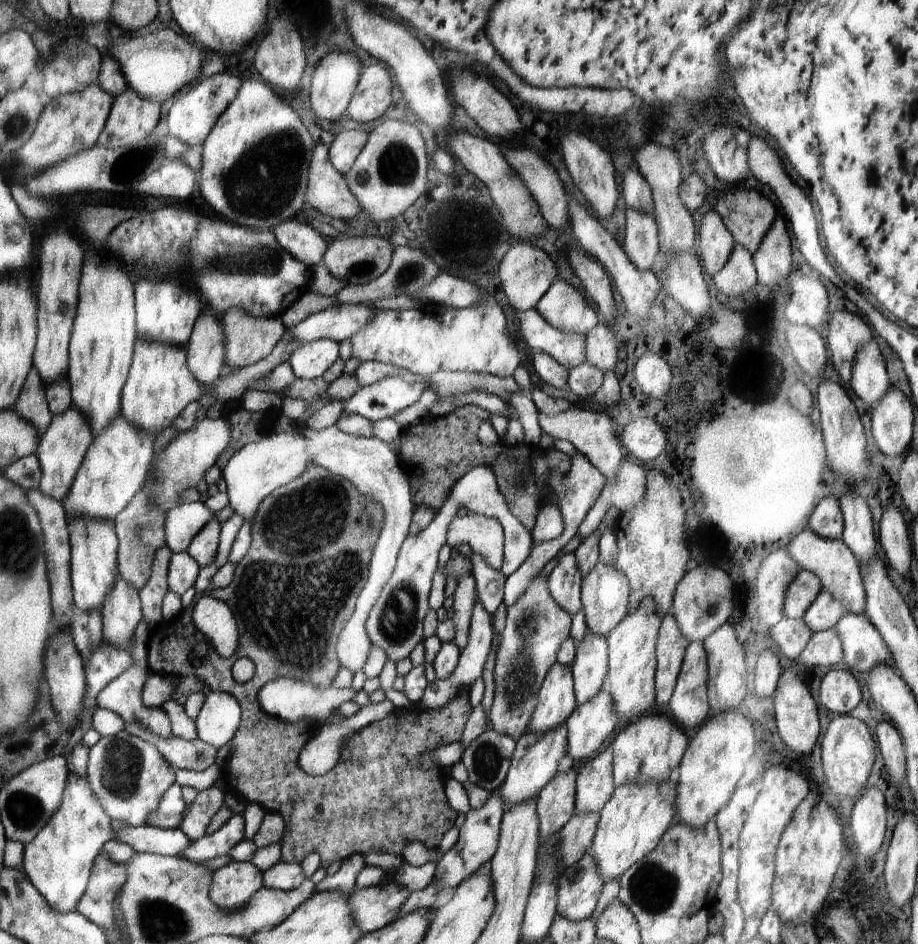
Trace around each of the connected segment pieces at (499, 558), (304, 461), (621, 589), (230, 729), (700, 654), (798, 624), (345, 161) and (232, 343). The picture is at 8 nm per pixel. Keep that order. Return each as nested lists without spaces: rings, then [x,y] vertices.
[[[470,512],[467,516],[457,515],[448,528],[447,544],[453,549],[460,544],[468,544],[474,554],[482,554],[482,558],[486,560],[486,564],[492,570],[501,571],[504,562],[504,532],[498,520],[489,518],[480,514]]]
[[[298,424],[292,433],[270,432],[260,440],[250,442],[248,447],[234,455],[224,468],[224,487],[227,488],[231,505],[246,521],[252,521],[258,506],[280,486],[300,476],[308,464],[314,464],[332,472],[339,478],[351,481],[365,496],[378,500],[384,506],[387,518],[379,542],[375,545],[370,564],[367,585],[359,596],[355,613],[348,620],[338,641],[339,664],[352,673],[362,670],[372,644],[366,633],[368,616],[380,596],[380,592],[394,572],[396,560],[404,540],[409,536],[411,519],[414,515],[412,492],[406,471],[402,468],[395,451],[375,437],[350,436],[338,428],[313,430]]]
[[[599,562],[596,568],[581,581],[581,604],[587,630],[592,634],[607,637],[628,615],[629,584],[626,576],[617,568]]]
[[[207,690],[207,702],[197,720],[199,739],[222,750],[235,740],[243,724],[243,708],[232,694]]]
[[[693,641],[687,648],[686,658],[683,660],[679,681],[675,686],[675,695],[666,712],[673,716],[684,728],[696,728],[702,726],[710,717],[709,701],[707,696],[707,684],[710,682],[710,666],[707,665],[707,650],[702,643]]]
[[[783,619],[770,627],[769,634],[769,640],[774,642],[776,650],[780,652],[777,655],[788,657],[795,662],[813,633],[802,619]]]
[[[346,130],[340,132],[328,150],[328,160],[337,172],[345,176],[354,164],[356,156],[366,144],[369,134],[364,130]]]
[[[232,308],[231,311],[224,314],[222,321],[227,336],[226,364],[234,369],[242,369],[259,363],[260,360],[267,359],[286,334],[280,316],[254,318],[254,316],[248,316],[248,312],[244,312],[240,308]]]

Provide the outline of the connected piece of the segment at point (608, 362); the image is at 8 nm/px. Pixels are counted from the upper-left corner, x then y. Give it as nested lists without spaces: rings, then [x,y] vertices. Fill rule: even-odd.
[[[604,321],[590,330],[586,336],[587,363],[600,371],[614,371],[618,364],[618,342],[611,326]]]

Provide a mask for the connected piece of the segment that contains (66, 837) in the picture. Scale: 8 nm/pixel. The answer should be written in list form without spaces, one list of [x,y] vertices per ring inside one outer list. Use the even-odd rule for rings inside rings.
[[[71,773],[64,795],[62,808],[56,812],[52,822],[34,842],[25,845],[23,869],[47,897],[52,908],[68,914],[79,912],[78,904],[87,895],[96,862],[104,854],[106,842],[116,839],[116,834],[113,820],[96,796],[88,775]]]

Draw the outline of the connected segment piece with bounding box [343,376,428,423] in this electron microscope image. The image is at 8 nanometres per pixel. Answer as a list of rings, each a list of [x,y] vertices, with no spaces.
[[[386,376],[380,382],[362,387],[349,403],[343,405],[343,410],[374,423],[406,410],[421,397],[424,390],[428,390],[424,380]]]

